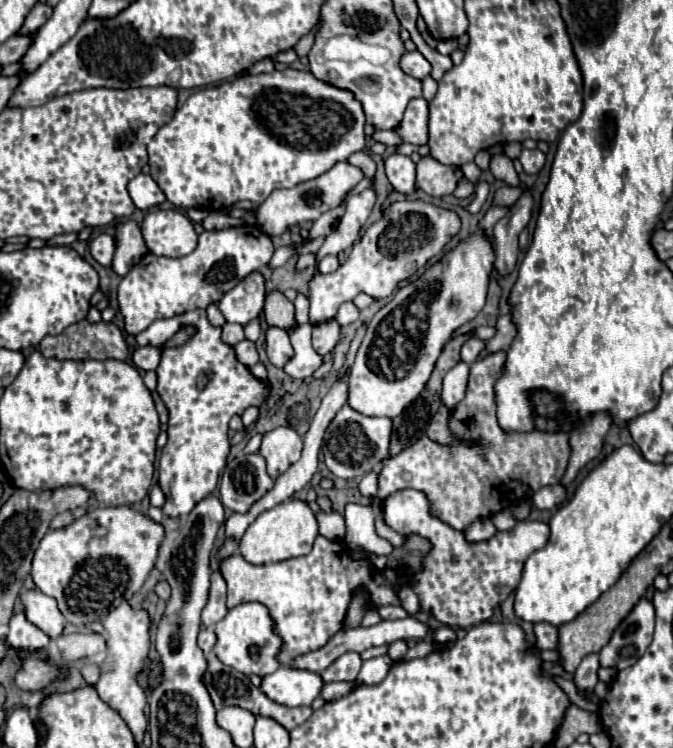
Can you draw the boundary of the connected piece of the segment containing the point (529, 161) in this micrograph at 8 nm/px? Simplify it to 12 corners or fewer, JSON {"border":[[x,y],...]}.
{"border":[[522,149],[518,159],[526,173],[538,173],[544,165],[540,149]]}

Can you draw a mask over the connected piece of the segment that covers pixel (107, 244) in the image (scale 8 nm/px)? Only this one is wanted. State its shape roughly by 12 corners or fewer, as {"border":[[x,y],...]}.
{"border":[[102,233],[90,253],[102,267],[112,267],[116,239]]}

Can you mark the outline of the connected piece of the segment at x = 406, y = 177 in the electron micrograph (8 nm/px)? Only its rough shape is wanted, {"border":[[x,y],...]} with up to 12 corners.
{"border":[[392,153],[386,177],[404,195],[414,191],[416,165]]}

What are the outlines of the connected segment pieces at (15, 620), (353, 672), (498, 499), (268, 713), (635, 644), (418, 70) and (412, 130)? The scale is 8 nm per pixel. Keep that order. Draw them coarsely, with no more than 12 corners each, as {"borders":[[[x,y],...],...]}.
{"borders":[[[20,611],[10,621],[6,643],[46,649],[50,637]],[[344,653],[322,673],[324,683],[354,681],[362,657]],[[506,349],[470,365],[452,445],[386,457],[378,499],[422,489],[462,531],[564,475],[570,431],[504,431]],[[214,653],[204,671],[216,709],[226,705],[270,717],[292,731],[312,707],[270,701],[248,675]],[[642,597],[600,651],[600,665],[634,665],[650,645],[654,605]],[[404,53],[400,69],[416,79],[430,73],[422,53]],[[424,97],[408,103],[396,133],[405,143],[427,145],[428,103]]]}

